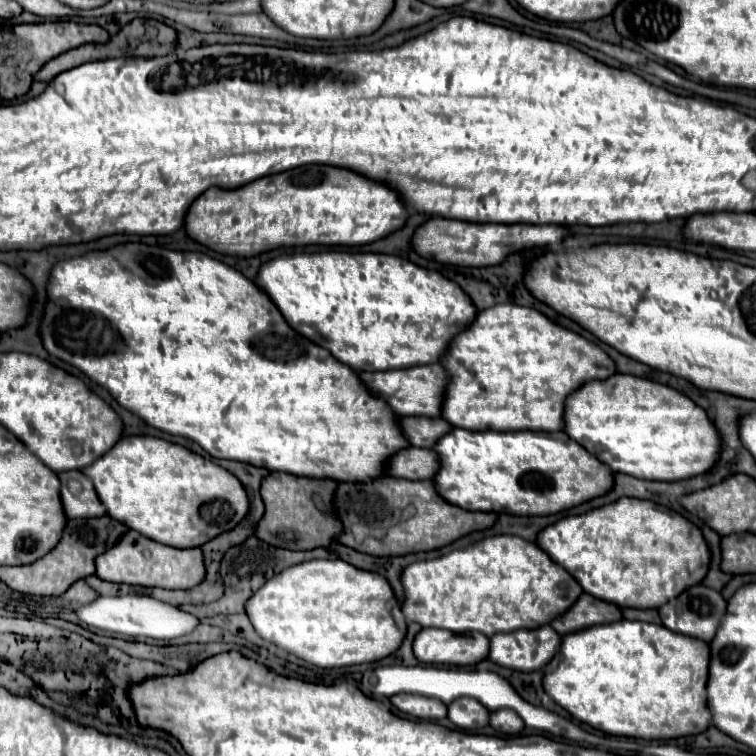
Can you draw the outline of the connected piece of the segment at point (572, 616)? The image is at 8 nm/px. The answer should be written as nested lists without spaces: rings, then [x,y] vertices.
[[[582,593],[580,599],[564,615],[560,615],[552,623],[552,627],[560,635],[568,635],[568,633],[588,629],[588,627],[594,627],[594,625],[616,623],[618,619],[622,619],[622,611],[620,611],[618,605],[596,599],[588,593]]]

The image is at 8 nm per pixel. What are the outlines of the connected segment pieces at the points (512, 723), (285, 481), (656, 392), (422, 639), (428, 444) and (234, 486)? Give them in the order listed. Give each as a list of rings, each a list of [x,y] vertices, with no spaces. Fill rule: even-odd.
[[[500,709],[490,715],[490,725],[504,735],[518,735],[524,729],[524,721],[512,709]]]
[[[270,473],[264,479],[260,493],[266,505],[266,513],[258,523],[256,535],[274,547],[298,551],[328,547],[330,543],[334,543],[338,533],[342,533],[342,523],[330,513],[334,511],[332,499],[336,493],[336,483],[330,479],[308,479],[294,477],[290,473]]]
[[[622,373],[606,381],[590,381],[566,399],[566,433],[612,469],[648,481],[682,481],[702,475],[718,463],[722,447],[720,433],[706,411],[684,393],[650,379]]]
[[[422,629],[414,641],[414,655],[434,665],[476,665],[488,657],[490,639],[482,633],[450,633],[446,629]]]
[[[400,417],[400,427],[414,447],[432,449],[454,427],[442,417]]]
[[[122,437],[86,473],[106,505],[108,515],[130,529],[170,547],[202,547],[210,539],[232,531],[250,509],[242,483],[218,463],[182,445],[156,437]]]

